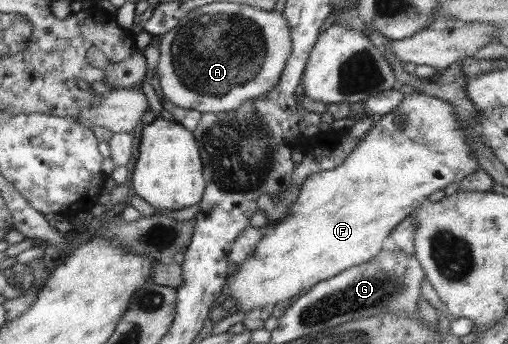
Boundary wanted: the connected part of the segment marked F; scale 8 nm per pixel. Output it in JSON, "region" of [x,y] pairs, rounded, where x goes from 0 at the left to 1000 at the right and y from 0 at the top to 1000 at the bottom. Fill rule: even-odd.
{"region":[[[825,267],[797,273],[781,314],[732,363],[671,480],[604,509],[569,610],[549,642],[514,663],[514,692],[502,709],[498,738],[470,765],[459,794],[445,799],[437,852],[445,866],[443,890],[463,881],[467,904],[502,916],[522,890],[535,892],[598,837],[724,762],[742,741],[754,695],[766,689],[789,640],[809,625],[821,593],[841,584],[841,570],[860,549],[902,532],[943,491],[943,474],[927,451],[927,424],[913,410],[913,360],[902,343],[896,317],[868,288]],[[778,340],[801,340],[797,375],[781,381]]]}

